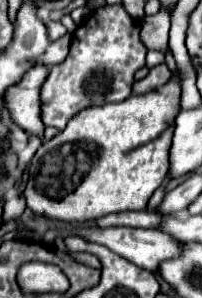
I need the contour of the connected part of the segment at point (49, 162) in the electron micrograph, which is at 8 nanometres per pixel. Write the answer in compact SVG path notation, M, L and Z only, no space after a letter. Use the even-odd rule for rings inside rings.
M177 76L171 78L161 90L129 96L117 104L89 106L77 112L67 122L65 130L43 142L43 146L35 152L29 168L29 184L25 190L27 208L37 216L63 224L85 224L113 212L145 210L149 198L163 184L169 170L169 148L173 138L173 120L179 112L179 94L181 90Z

